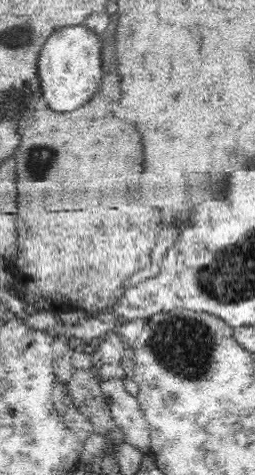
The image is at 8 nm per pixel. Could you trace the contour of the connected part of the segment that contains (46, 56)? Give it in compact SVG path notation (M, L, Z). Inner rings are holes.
M84 24L55 31L41 49L37 75L49 109L67 113L89 103L101 85L103 39Z

